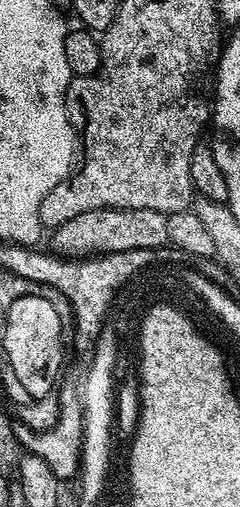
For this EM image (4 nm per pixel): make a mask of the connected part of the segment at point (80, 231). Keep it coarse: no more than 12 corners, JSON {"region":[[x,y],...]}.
{"region":[[103,207],[66,221],[51,250],[76,261],[168,243],[168,216]]}

